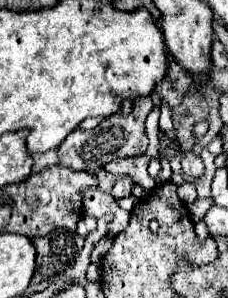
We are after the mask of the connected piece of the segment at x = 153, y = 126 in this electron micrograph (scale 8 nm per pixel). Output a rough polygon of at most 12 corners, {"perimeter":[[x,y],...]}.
{"perimeter":[[159,105],[147,117],[149,153],[157,153],[157,131],[159,131]]}

